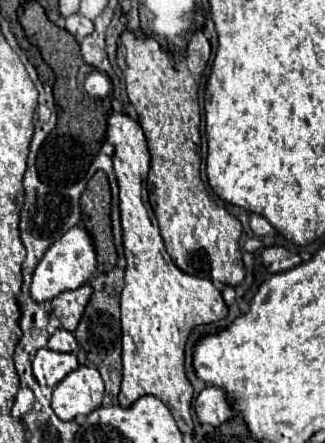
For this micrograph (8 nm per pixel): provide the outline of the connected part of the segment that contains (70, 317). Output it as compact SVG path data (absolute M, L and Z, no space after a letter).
M86 283L76 291L64 291L62 295L52 299L52 313L58 317L62 329L66 331L76 329L90 295L92 295L92 287Z

